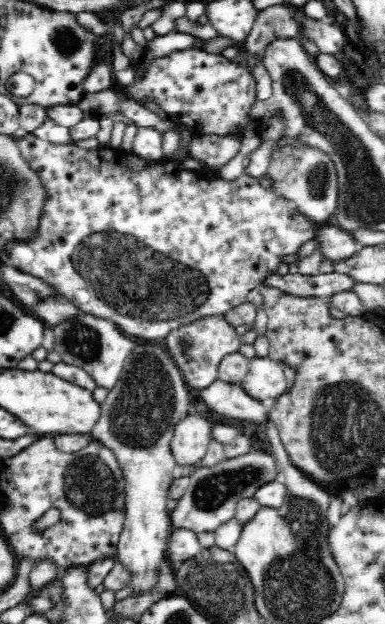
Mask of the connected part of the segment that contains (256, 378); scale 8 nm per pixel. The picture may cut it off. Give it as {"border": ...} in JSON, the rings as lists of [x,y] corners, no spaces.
{"border":[[[254,356],[249,361],[248,373],[240,384],[248,395],[260,401],[276,399],[288,389],[282,364],[266,356]]]}

